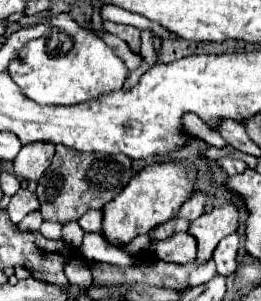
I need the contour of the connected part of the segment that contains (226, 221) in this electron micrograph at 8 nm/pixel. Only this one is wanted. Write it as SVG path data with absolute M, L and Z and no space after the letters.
M225 203L225 205L213 207L211 211L201 213L189 225L189 233L195 235L195 239L199 243L197 259L199 261L211 259L217 243L225 235L235 233L237 227L239 227L239 207L233 203Z

